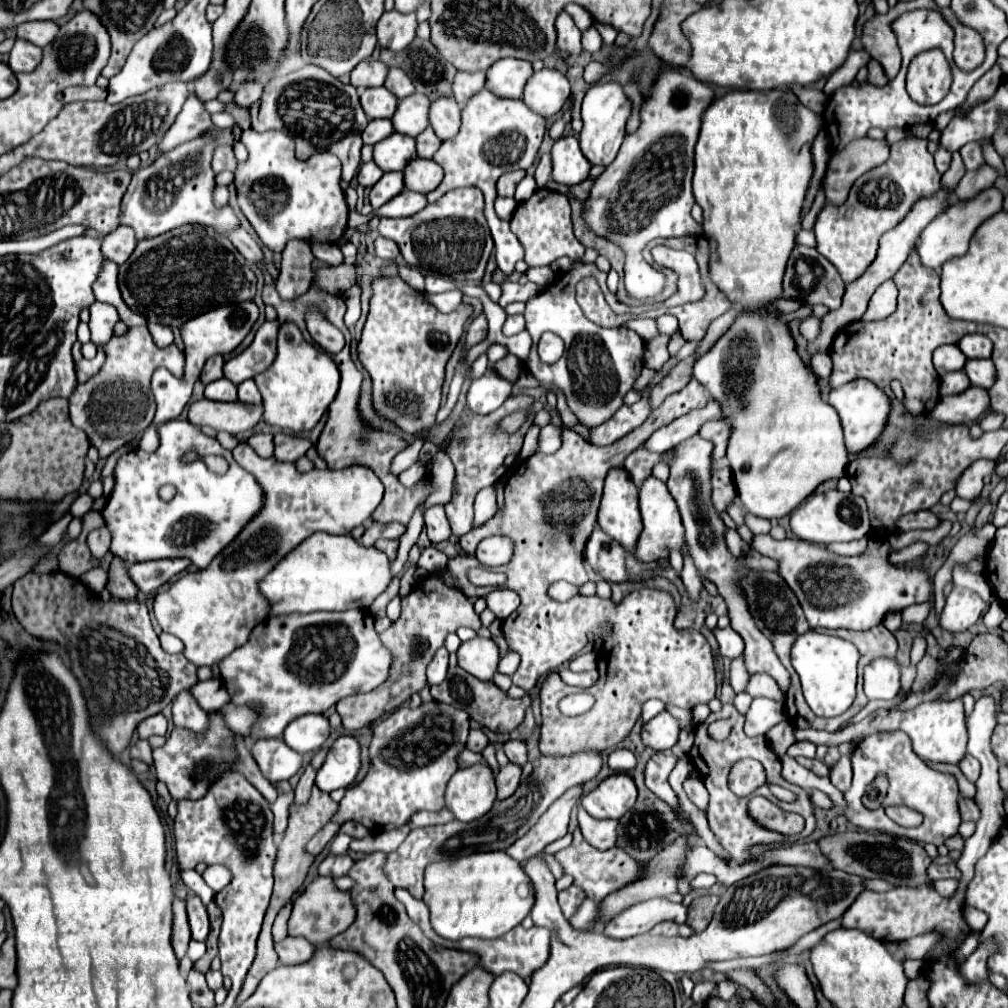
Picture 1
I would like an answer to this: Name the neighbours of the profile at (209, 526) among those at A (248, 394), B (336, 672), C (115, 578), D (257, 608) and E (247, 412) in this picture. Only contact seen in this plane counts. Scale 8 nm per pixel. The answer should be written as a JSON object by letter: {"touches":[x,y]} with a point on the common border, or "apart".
{"A":"apart","B":"apart","C":{"touches":[121,559]},"D":{"touches":[252,517]},"E":{"touches":[193,424]}}

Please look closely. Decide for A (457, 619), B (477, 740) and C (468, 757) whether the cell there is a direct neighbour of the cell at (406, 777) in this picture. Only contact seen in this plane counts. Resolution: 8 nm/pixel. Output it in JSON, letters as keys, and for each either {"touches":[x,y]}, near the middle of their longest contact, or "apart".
{"A":{"touches":[389,714]},"B":{"touches":[467,738]},"C":{"touches":[457,757]}}

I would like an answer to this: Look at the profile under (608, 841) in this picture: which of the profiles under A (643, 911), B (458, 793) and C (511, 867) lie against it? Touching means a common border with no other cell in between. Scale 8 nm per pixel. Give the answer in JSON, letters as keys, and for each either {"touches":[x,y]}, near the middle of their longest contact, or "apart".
{"A":"apart","B":"apart","C":"apart"}

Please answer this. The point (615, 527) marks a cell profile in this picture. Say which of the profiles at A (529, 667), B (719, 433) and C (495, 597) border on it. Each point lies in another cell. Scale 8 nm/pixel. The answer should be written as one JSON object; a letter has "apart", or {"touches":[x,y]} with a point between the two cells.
{"A":{"touches":[603,490]},"B":"apart","C":"apart"}

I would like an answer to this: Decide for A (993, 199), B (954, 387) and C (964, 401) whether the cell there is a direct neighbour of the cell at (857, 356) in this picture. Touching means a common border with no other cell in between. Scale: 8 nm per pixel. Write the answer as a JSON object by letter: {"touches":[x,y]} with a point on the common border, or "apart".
{"A":{"touches":[921,262]},"B":{"touches":[939,385]},"C":{"touches":[935,406]}}

